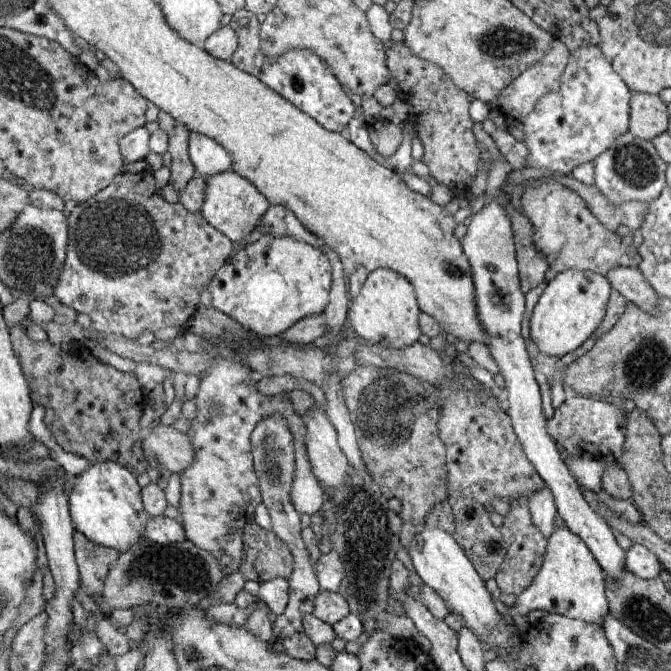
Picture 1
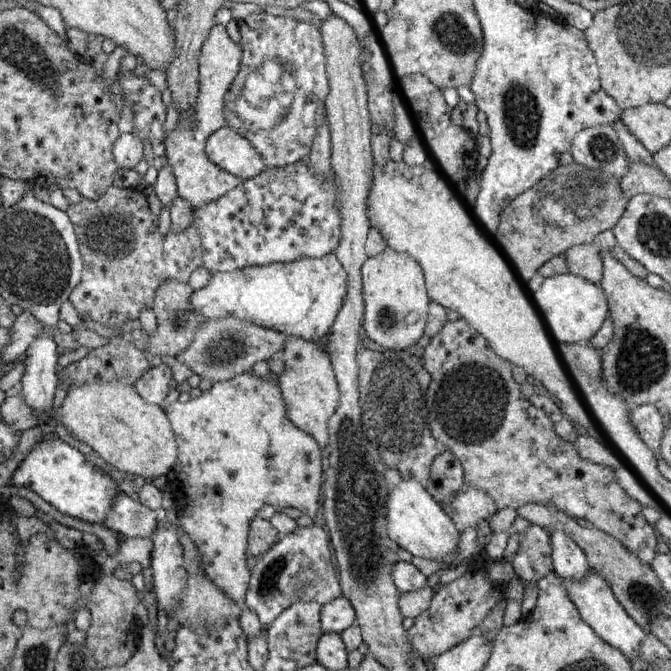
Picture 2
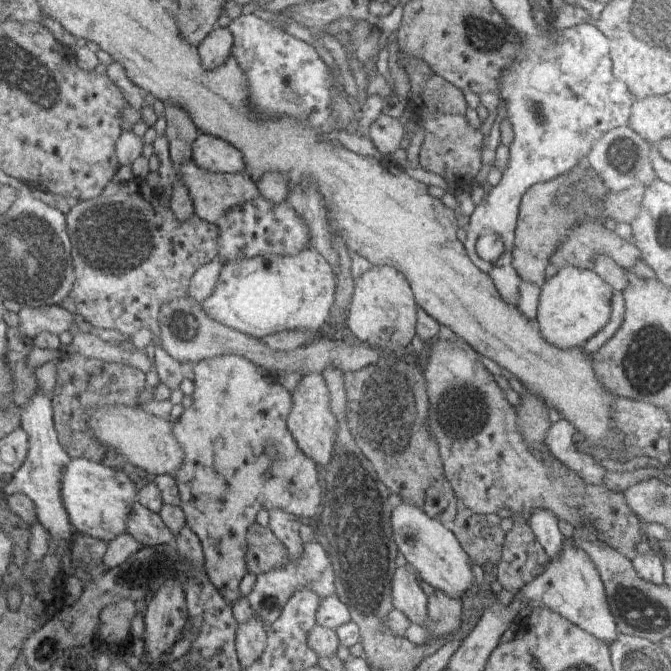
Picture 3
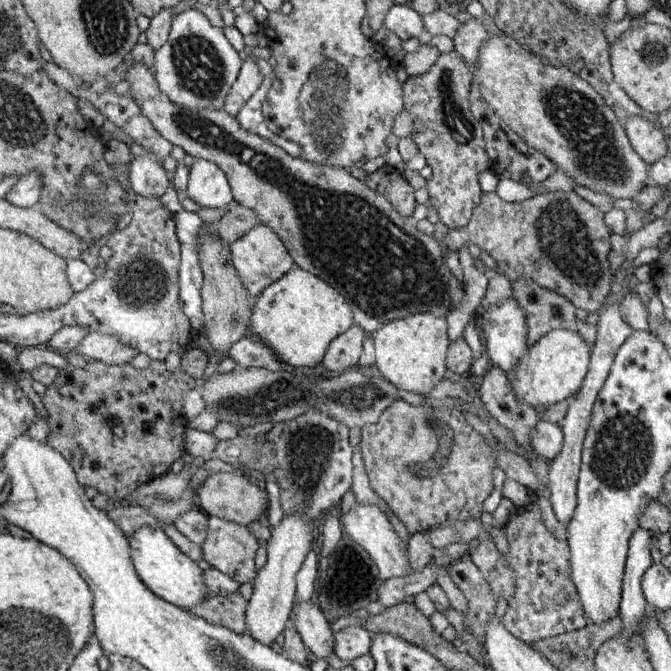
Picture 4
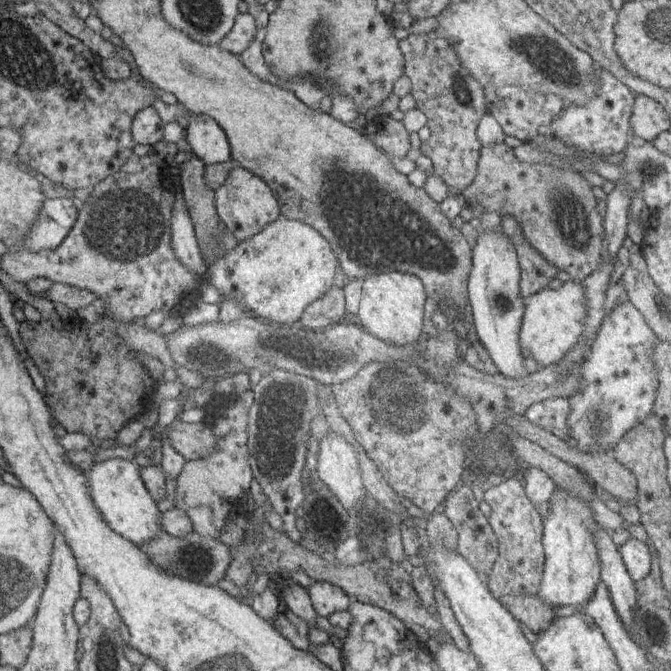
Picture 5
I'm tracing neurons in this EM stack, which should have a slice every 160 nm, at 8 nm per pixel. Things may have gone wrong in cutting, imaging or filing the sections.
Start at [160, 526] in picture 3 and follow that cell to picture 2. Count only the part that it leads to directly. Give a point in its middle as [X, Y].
[131, 518]

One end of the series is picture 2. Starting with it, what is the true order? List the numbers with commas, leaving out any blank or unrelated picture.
2, 3, 1, 5, 4

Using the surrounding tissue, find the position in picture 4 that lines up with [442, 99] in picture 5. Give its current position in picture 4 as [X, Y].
[443, 139]

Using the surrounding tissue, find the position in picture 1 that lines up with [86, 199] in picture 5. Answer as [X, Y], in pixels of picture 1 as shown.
[81, 214]

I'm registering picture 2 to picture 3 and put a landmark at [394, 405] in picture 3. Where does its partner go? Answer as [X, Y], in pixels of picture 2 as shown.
[403, 400]

